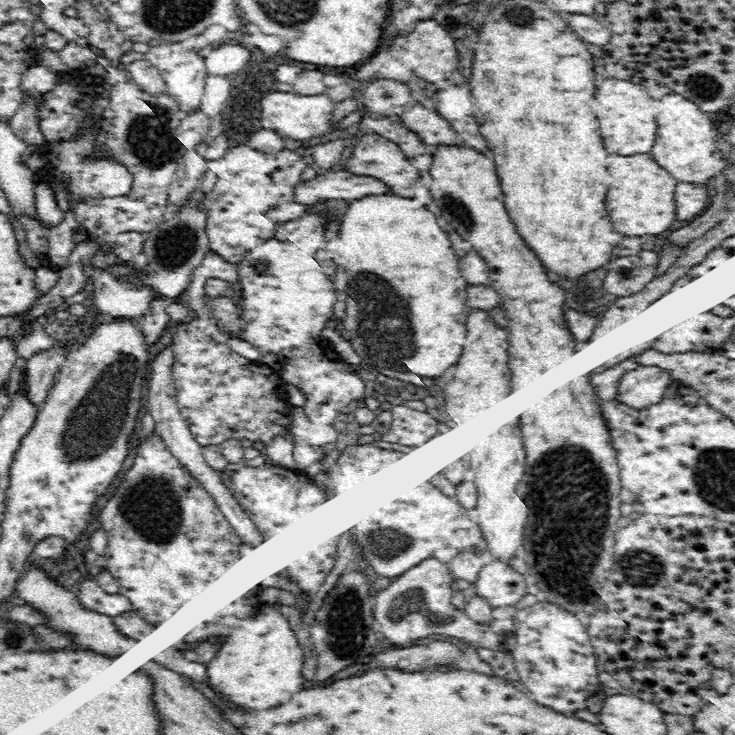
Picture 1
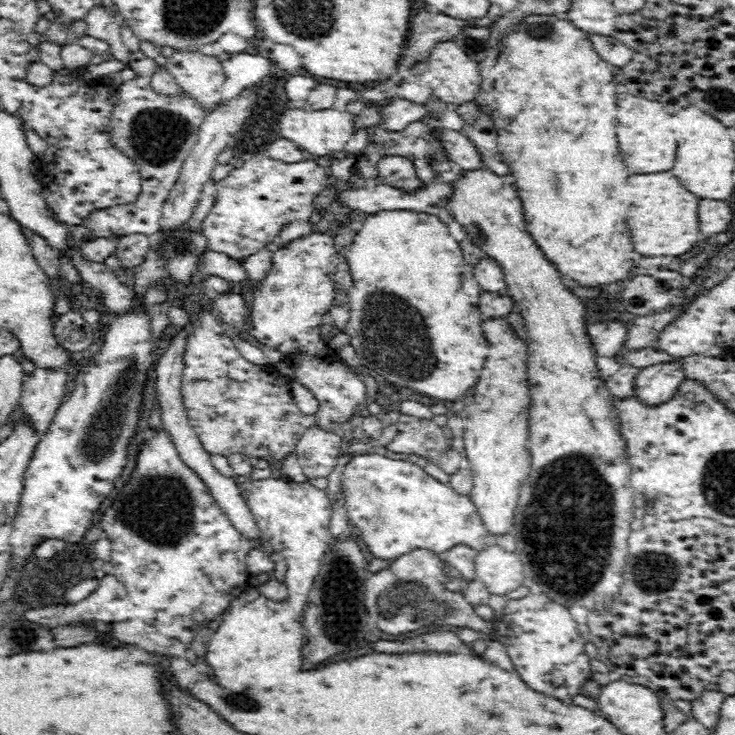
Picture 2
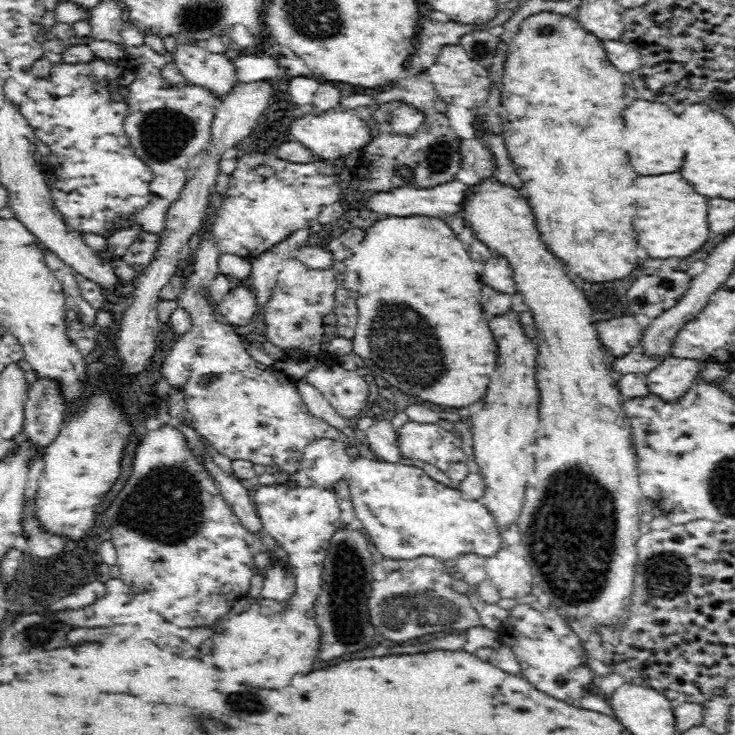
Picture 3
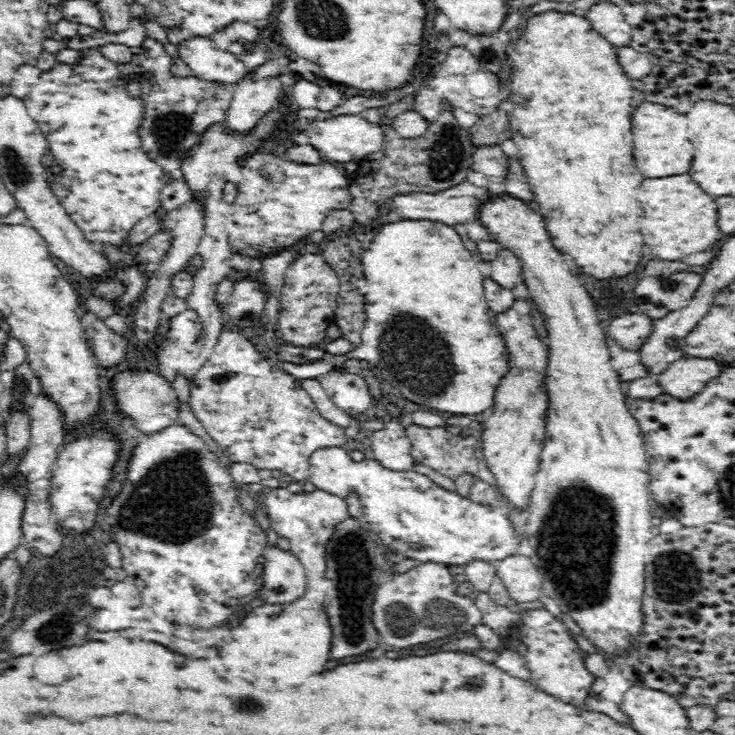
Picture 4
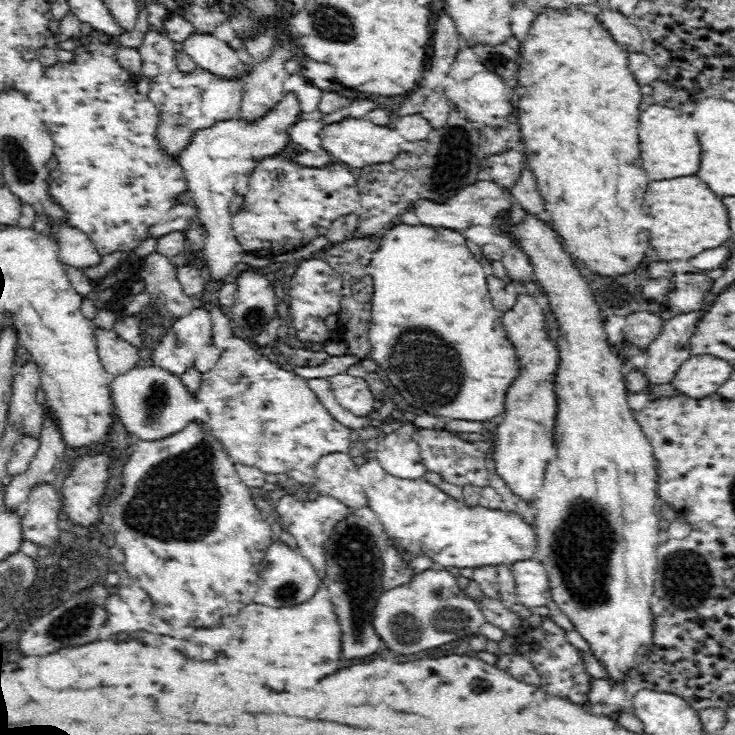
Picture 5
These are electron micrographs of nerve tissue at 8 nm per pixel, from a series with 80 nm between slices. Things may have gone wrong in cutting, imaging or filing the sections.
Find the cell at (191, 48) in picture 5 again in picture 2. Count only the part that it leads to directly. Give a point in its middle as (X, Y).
(200, 77)

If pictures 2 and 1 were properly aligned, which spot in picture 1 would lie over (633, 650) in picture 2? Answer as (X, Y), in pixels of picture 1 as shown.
(647, 668)

